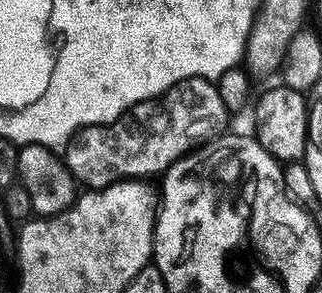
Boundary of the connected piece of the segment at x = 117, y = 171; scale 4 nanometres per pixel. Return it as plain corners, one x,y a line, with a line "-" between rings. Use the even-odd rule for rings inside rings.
186,78
160,97
138,102
116,122
77,131
65,147
65,161
83,188
103,190
114,182
147,180
150,174
162,175
183,155
222,135
227,119
229,113
216,83
206,78

